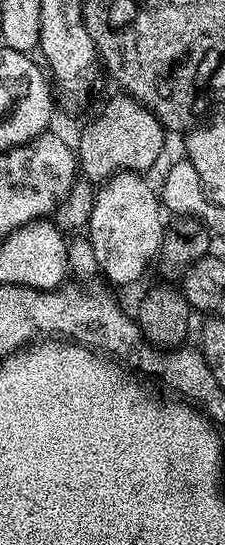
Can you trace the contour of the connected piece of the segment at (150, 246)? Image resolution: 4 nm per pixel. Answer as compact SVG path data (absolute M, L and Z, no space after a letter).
M138 172L114 174L97 187L94 195L88 237L96 252L101 277L118 286L130 286L146 274L146 269L159 257L164 231L164 207L160 194L145 182Z

